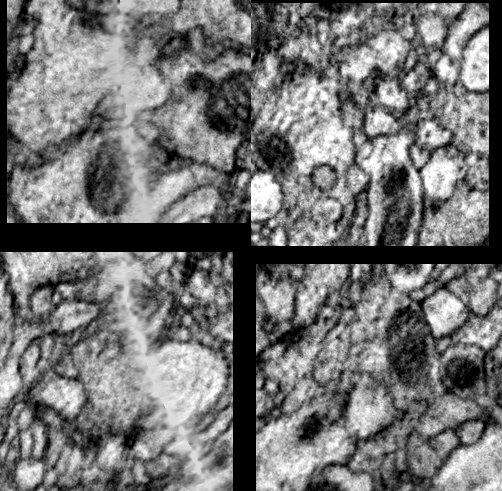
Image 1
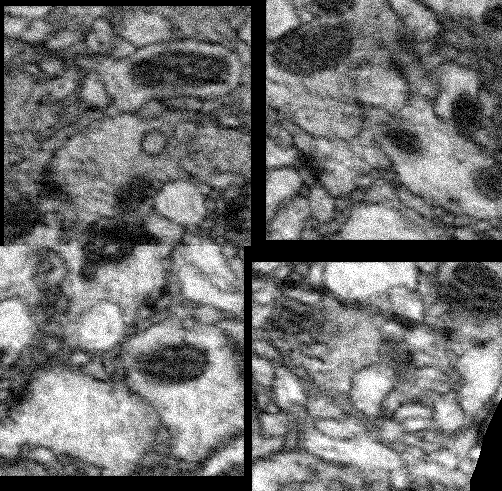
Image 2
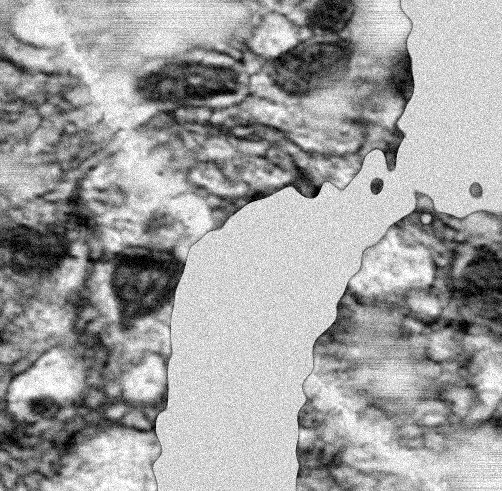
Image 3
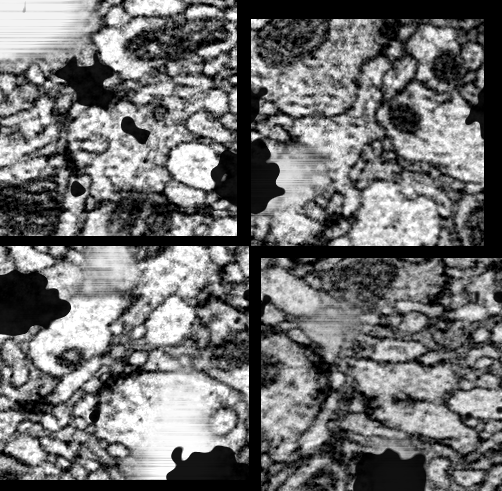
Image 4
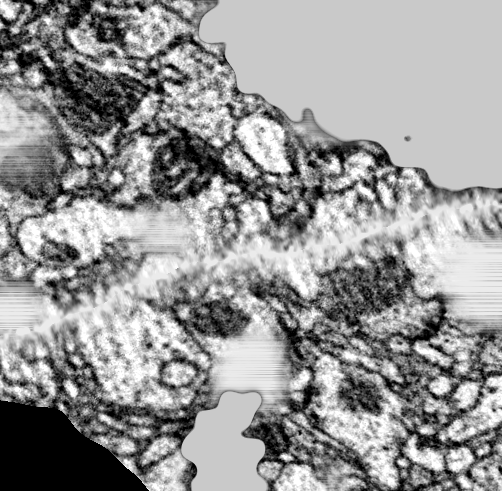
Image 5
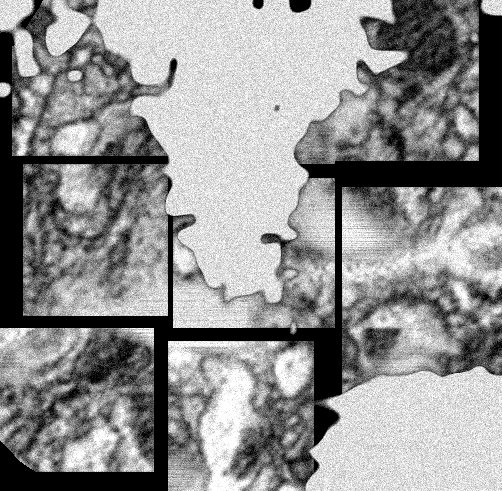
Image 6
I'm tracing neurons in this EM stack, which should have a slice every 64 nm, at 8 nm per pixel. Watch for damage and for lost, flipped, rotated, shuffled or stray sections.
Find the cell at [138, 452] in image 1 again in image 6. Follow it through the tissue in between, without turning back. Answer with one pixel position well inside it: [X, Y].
[389, 109]

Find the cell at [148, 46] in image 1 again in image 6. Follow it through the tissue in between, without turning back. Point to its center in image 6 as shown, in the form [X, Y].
[295, 367]

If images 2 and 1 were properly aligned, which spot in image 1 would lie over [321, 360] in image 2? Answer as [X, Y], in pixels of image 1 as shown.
[100, 351]

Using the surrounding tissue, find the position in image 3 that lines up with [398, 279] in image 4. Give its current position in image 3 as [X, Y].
[357, 326]

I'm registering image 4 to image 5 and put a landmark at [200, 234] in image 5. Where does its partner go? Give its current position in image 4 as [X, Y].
[193, 272]

